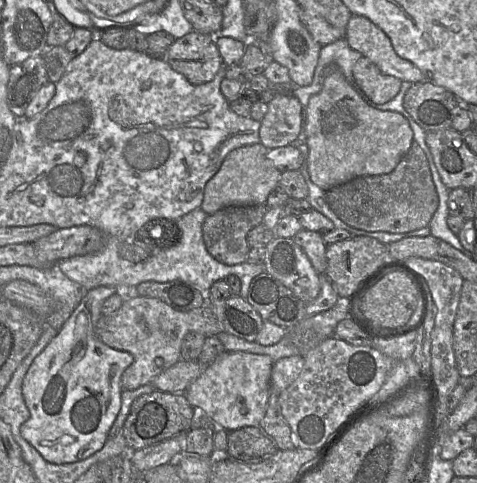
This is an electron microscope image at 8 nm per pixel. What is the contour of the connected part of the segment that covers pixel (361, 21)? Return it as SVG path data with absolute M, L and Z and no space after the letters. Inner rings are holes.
M352 15L345 38L352 49L367 57L382 73L411 83L425 80L422 71L411 61L401 58L387 34L367 17Z

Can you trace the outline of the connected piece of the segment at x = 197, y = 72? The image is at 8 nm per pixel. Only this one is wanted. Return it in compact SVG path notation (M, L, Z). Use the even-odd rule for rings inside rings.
M196 30L174 40L166 61L194 85L211 81L224 65L215 35Z

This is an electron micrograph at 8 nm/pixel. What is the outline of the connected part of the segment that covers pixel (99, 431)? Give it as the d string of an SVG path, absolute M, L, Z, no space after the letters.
M99 286L88 290L85 292L81 302L73 311L68 320L63 324L58 334L50 341L50 343L45 347L45 349L35 358L22 382L22 395L25 401L25 404L30 412L29 419L23 423L21 426L21 435L22 437L34 447L39 454L48 462L54 464L68 464L73 462L78 462L84 460L89 456L93 455L99 451L105 444L108 436L108 432L113 425L119 410L121 408L121 395L123 388L121 386L121 376L126 368L128 368L134 361L133 356L121 350L113 349L107 346L105 343L99 340L95 334L95 327L98 320L102 316L101 307L103 302L110 297L118 293L118 288L113 286Z

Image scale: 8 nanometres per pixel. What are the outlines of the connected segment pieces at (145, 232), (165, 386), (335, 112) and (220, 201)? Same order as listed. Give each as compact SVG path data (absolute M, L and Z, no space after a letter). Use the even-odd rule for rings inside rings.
M154 218L142 225L134 234L134 239L153 248L174 247L179 244L182 232L177 220Z
M179 360L173 366L161 372L152 385L168 393L184 393L187 388L204 372L207 366L195 361Z
M338 68L328 70L321 90L311 96L305 131L309 176L324 191L360 176L392 172L414 141L414 133L402 114L372 107Z
M256 143L238 147L230 151L222 162L218 172L206 183L204 188L204 198L201 204L202 210L207 214L213 214L216 211L229 206L253 206L266 204L270 192L278 186L281 171L278 170L273 162L267 158L267 151L262 143Z

